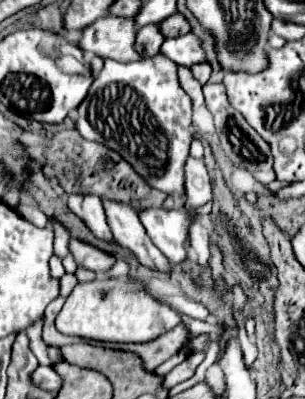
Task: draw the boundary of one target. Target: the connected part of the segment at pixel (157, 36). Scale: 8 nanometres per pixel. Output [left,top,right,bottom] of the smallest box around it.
[136,24,164,56]

